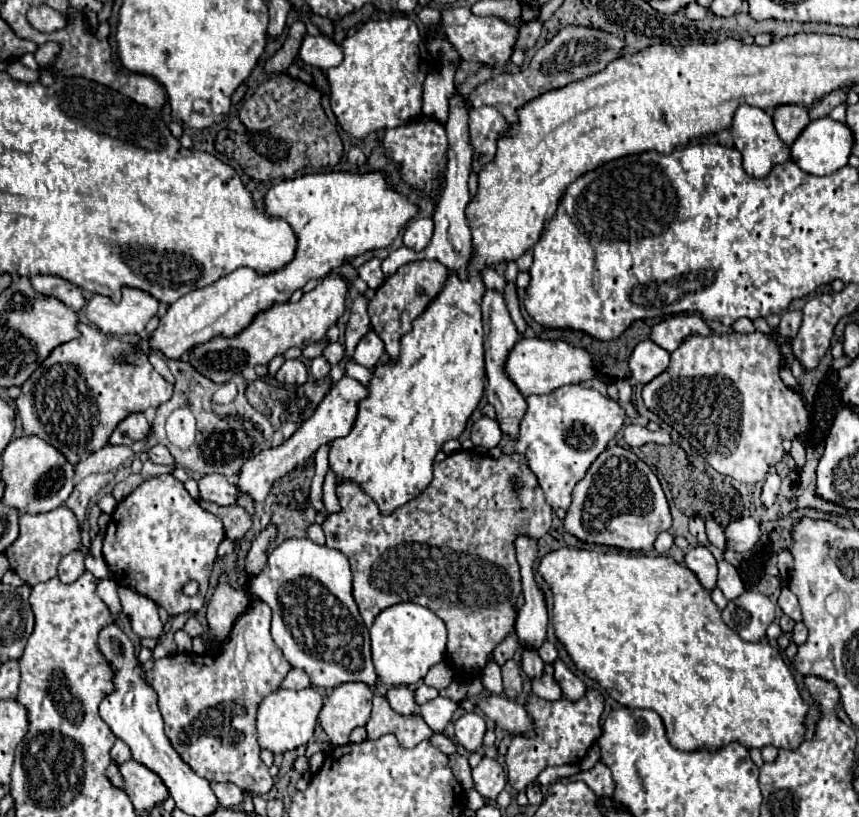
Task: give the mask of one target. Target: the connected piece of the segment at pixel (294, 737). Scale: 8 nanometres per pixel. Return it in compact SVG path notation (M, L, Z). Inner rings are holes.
M316 686L304 690L286 690L286 688L274 690L270 696L262 700L258 708L256 728L258 728L260 746L274 754L304 746L314 734L314 726L320 710L322 710L322 694L318 692Z

